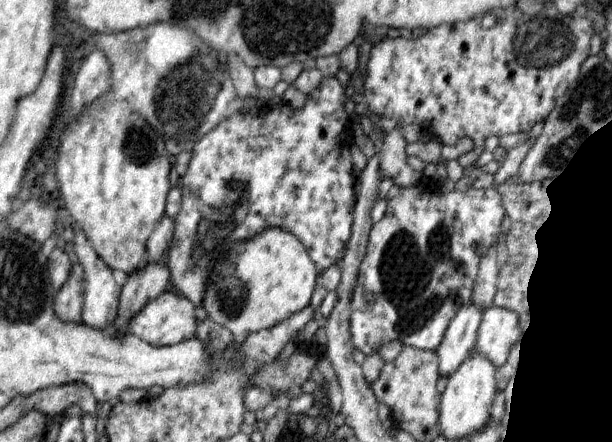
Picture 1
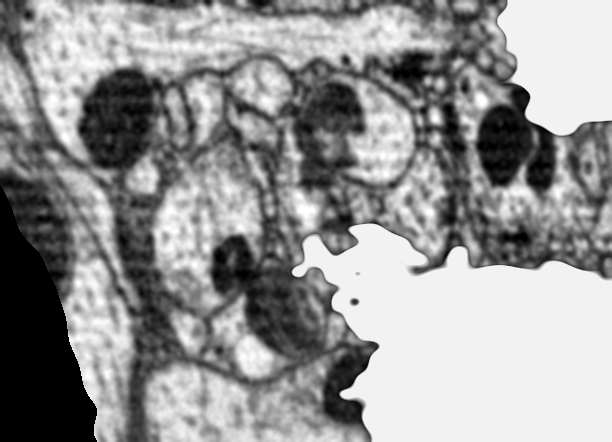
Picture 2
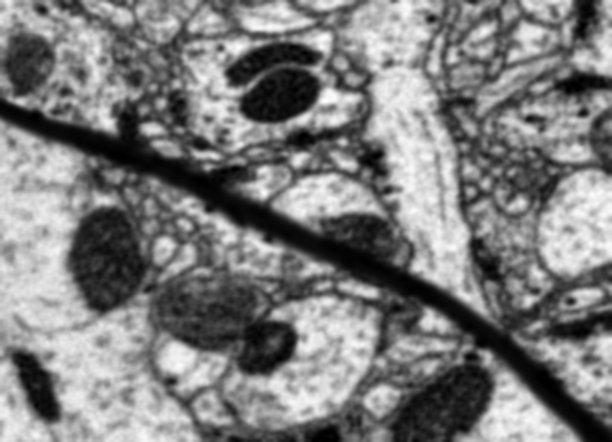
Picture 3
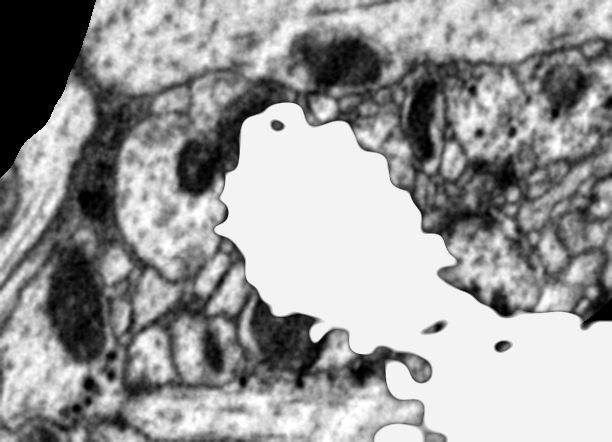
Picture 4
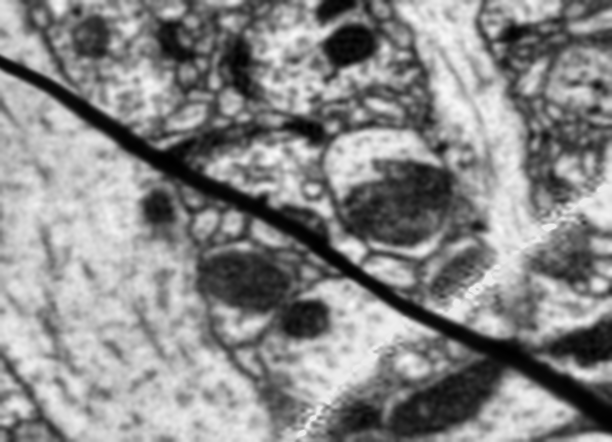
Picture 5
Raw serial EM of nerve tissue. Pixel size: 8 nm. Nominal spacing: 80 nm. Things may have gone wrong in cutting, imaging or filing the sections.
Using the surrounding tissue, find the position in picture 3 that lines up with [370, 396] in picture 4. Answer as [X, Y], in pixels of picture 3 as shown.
[387, 144]

